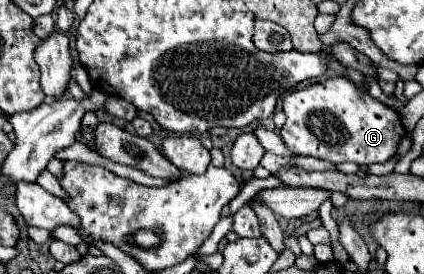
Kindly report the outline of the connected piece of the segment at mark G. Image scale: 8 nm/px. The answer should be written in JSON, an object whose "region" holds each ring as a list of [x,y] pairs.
{"region":[[[328,78],[326,82],[288,94],[284,98],[284,114],[286,124],[280,136],[286,148],[294,154],[314,156],[334,164],[354,162],[370,166],[374,162],[386,162],[406,134],[398,112],[374,100],[370,94],[360,92],[346,78]]]}

